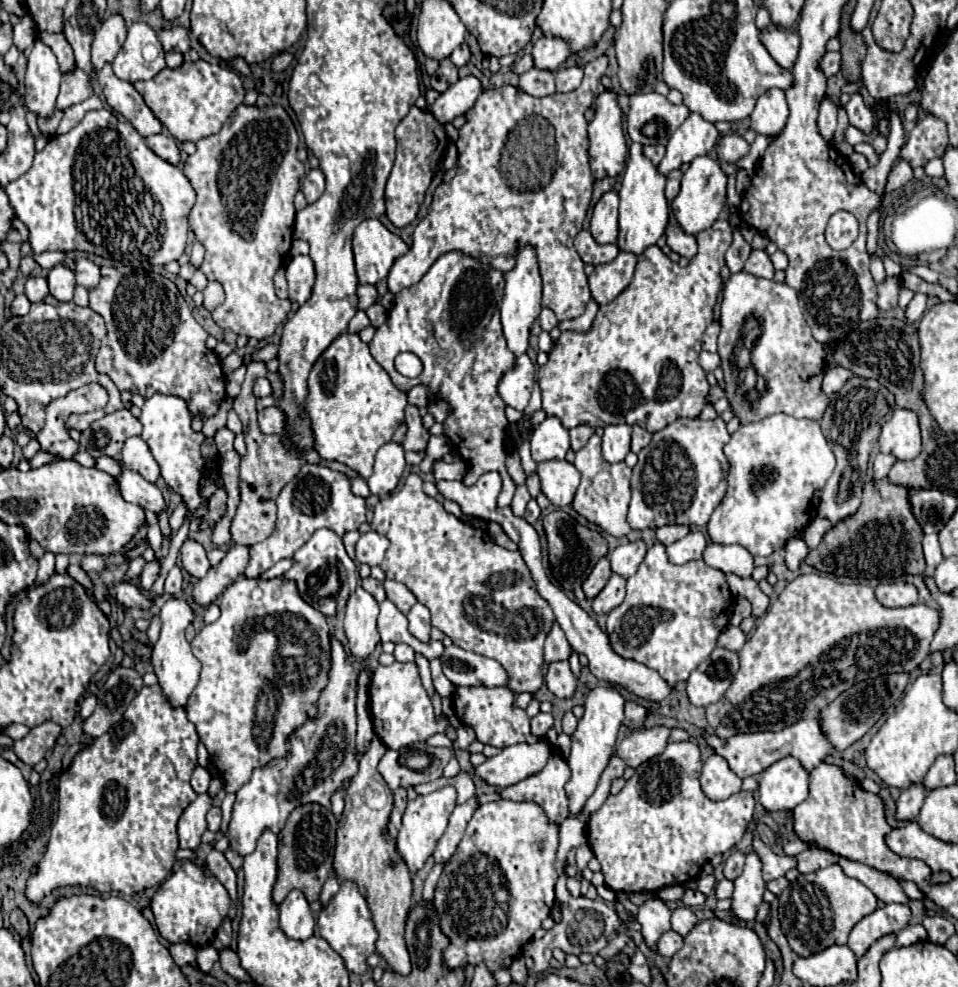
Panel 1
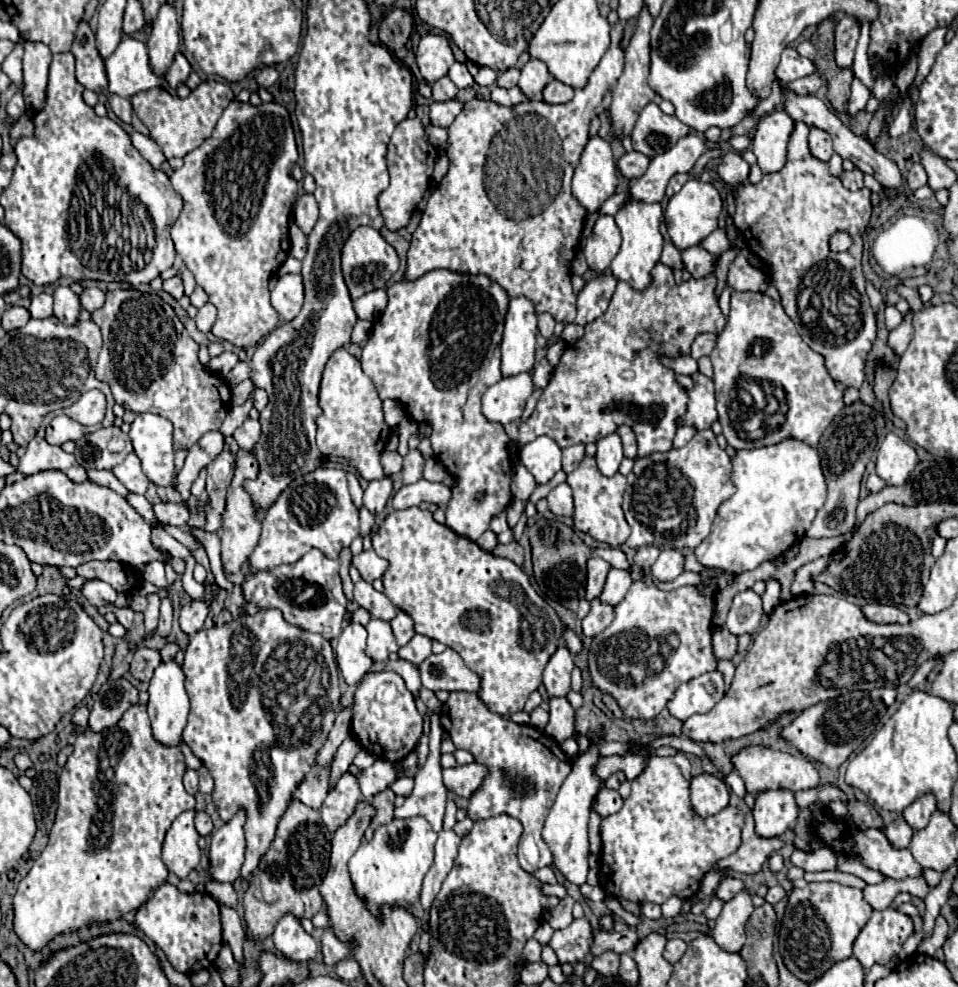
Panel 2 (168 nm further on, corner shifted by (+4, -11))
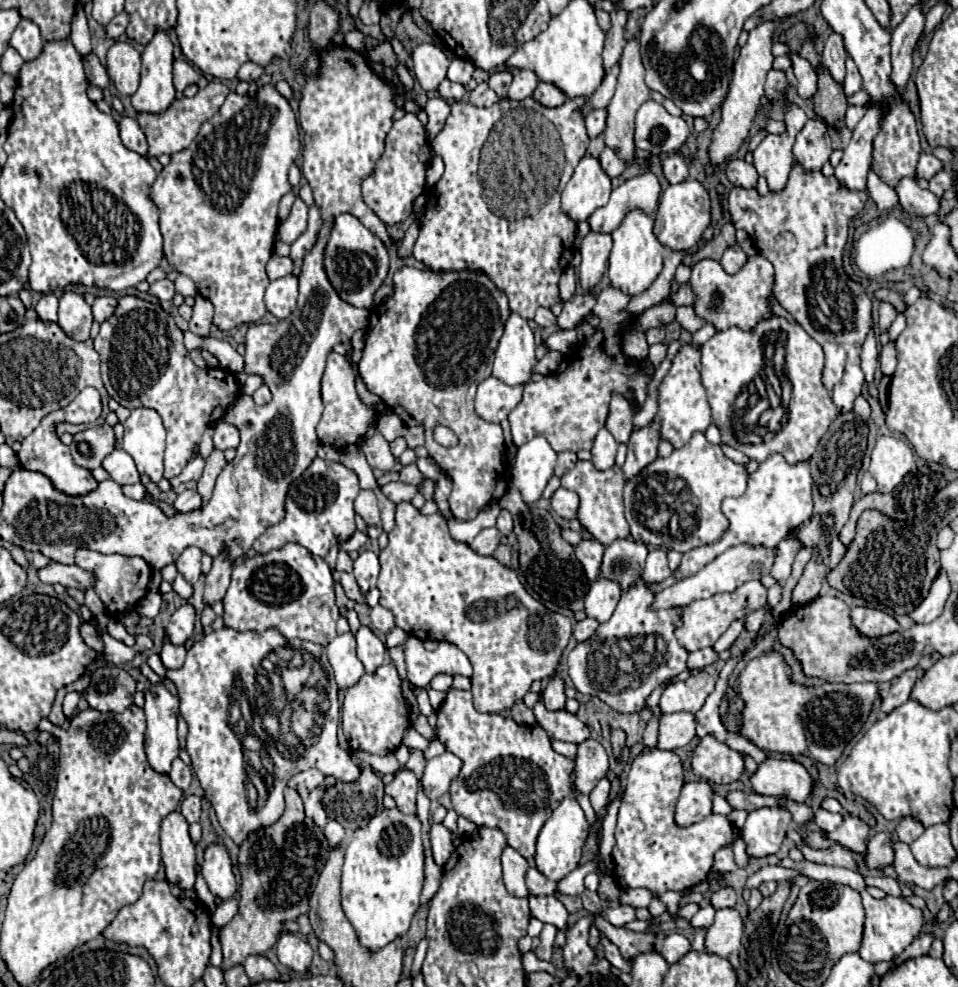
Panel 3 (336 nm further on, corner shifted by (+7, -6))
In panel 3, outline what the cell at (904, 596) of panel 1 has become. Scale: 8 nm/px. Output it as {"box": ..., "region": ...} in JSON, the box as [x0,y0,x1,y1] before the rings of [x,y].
{"box":[852,608,900,638],"region":[[[854,608],[852,626],[866,638],[878,638],[892,632],[900,632],[900,624],[892,616],[874,608]]]}

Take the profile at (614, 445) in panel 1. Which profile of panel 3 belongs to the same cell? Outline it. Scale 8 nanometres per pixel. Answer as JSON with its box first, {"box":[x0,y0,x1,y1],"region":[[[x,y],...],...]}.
{"box":[592,428,618,470],"region":[[[602,428],[596,438],[594,438],[594,446],[592,446],[592,464],[598,470],[608,470],[614,466],[614,458],[616,458],[616,450],[618,450],[618,442],[614,440],[614,436]]]}

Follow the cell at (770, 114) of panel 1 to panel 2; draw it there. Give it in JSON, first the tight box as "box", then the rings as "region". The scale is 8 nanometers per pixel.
{"box":[751,109,793,173],"region":[[[775,109],[773,113],[759,119],[751,139],[751,149],[757,155],[757,165],[763,173],[773,173],[783,167],[791,127],[793,119],[781,109]]]}

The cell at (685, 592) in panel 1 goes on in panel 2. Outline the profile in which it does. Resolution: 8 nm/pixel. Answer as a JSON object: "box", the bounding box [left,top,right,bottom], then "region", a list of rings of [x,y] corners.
{"box":[587,577,717,719],"region":[[[645,577],[633,581],[629,593],[625,599],[615,607],[615,619],[613,623],[601,631],[597,637],[593,637],[593,643],[589,647],[587,667],[589,675],[595,687],[599,691],[609,693],[617,699],[623,713],[631,719],[651,719],[675,697],[675,689],[707,671],[713,671],[717,667],[715,655],[713,655],[713,597],[703,595],[695,587],[679,587],[673,591],[661,591],[657,585]]]}

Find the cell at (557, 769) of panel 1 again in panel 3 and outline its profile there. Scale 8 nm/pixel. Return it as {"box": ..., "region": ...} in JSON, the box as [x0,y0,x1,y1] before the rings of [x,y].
{"box":[436,690,574,860],"region":[[[448,690],[444,704],[438,708],[436,738],[448,752],[456,754],[462,760],[460,774],[450,784],[450,800],[454,810],[478,826],[502,830],[508,844],[526,860],[530,860],[534,856],[536,836],[540,828],[558,808],[558,804],[572,794],[570,774],[574,770],[574,762],[552,750],[550,738],[540,726],[516,724],[512,718],[506,718],[502,714],[480,714],[472,706],[472,694],[464,690]]]}

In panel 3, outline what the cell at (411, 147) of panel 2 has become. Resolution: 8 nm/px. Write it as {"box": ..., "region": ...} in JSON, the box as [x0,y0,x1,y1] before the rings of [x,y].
{"box":[362,114,432,224],"region":[[[404,114],[392,124],[386,136],[386,150],[376,160],[372,174],[362,180],[362,198],[384,224],[404,222],[412,214],[412,202],[426,186],[426,168],[430,158],[432,150],[424,138],[422,122],[416,118],[416,114]]]}

